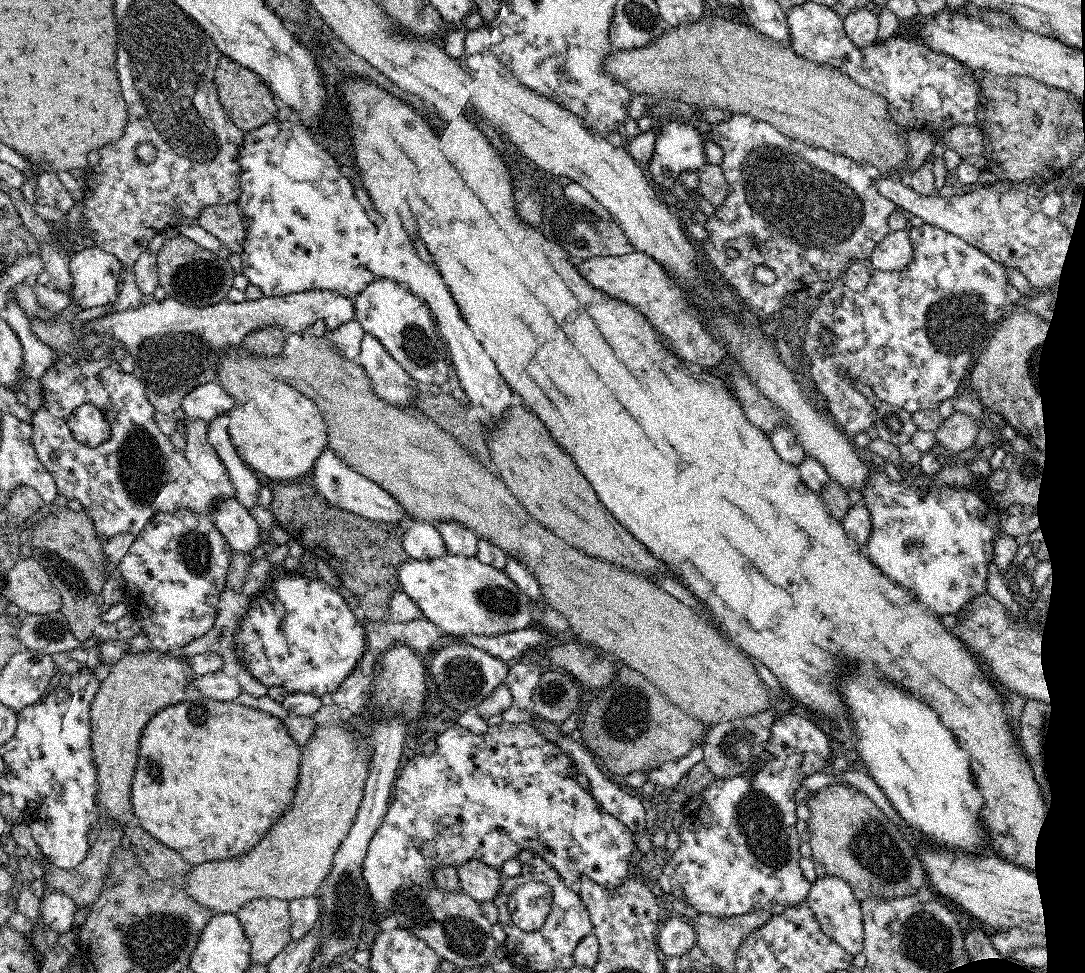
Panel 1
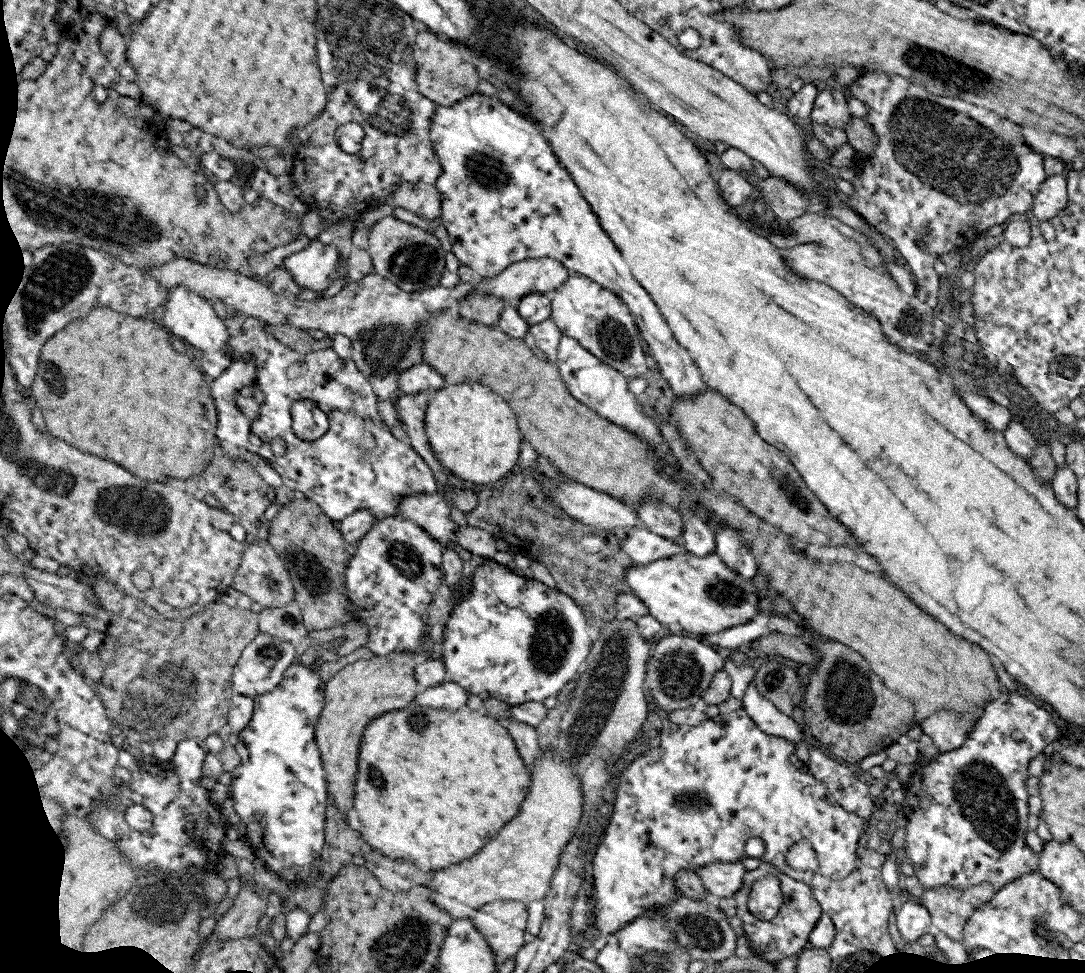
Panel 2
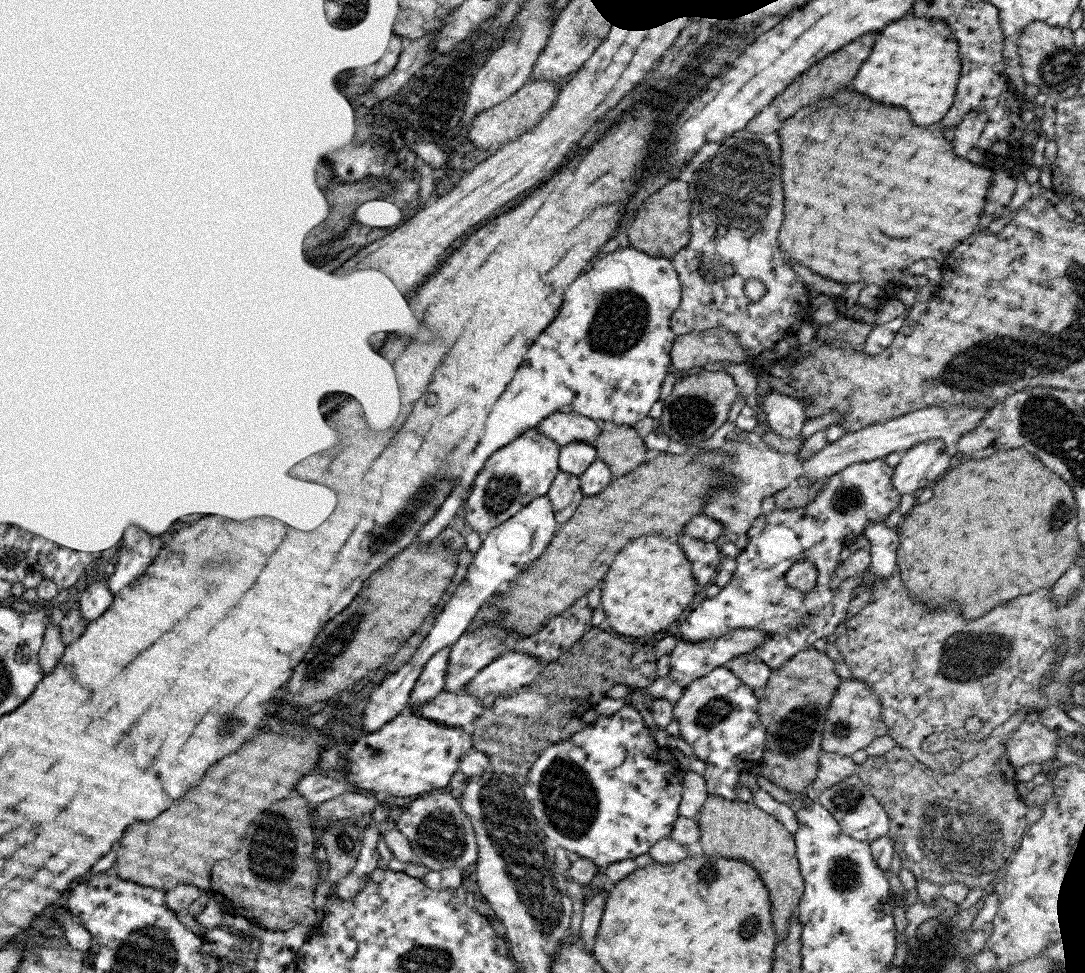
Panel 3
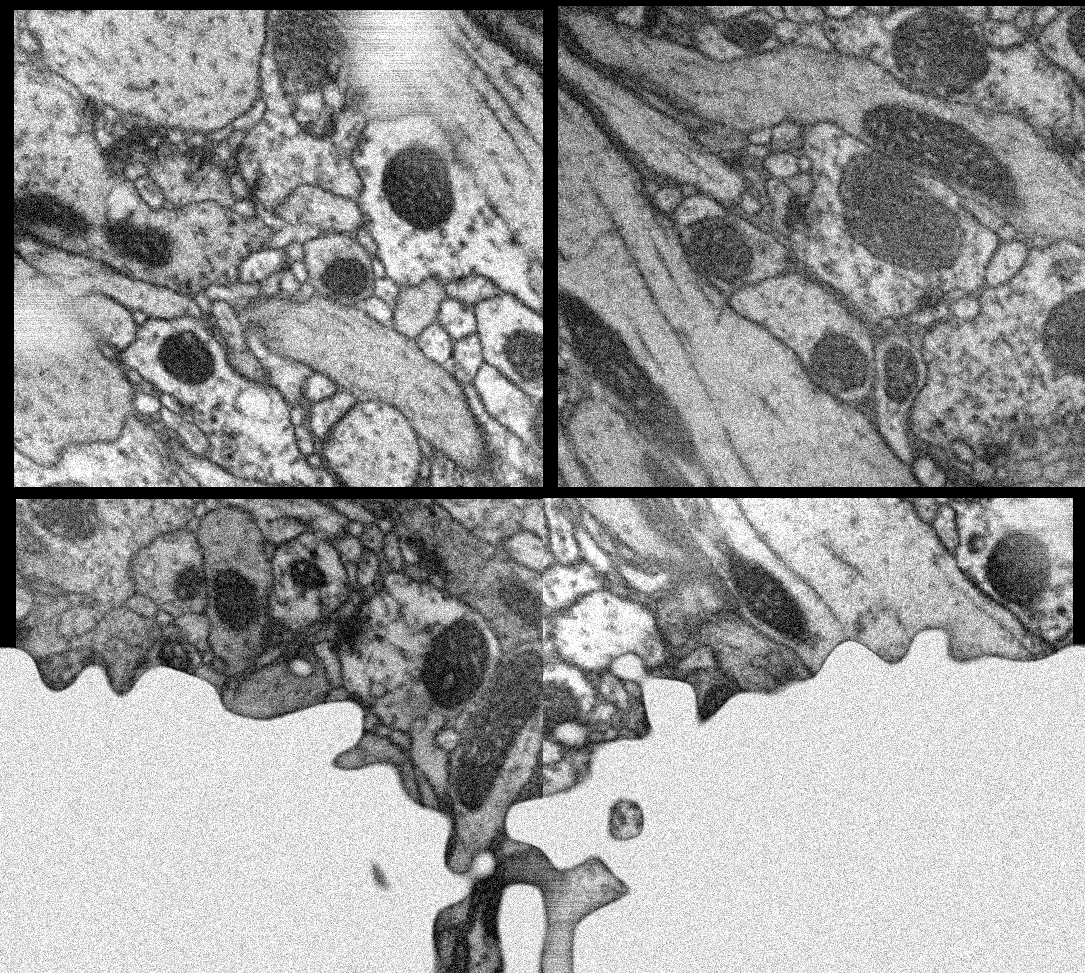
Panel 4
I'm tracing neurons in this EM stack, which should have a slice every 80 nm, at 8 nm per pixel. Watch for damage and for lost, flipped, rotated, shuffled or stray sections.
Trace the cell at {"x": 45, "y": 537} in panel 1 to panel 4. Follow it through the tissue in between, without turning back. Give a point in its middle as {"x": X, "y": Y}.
{"x": 240, "y": 578}

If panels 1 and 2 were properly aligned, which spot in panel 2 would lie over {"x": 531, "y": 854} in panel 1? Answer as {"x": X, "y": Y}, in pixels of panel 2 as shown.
{"x": 758, "y": 844}

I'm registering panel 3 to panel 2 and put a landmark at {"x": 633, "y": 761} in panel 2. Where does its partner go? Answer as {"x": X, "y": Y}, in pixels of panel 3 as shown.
{"x": 491, "y": 919}

